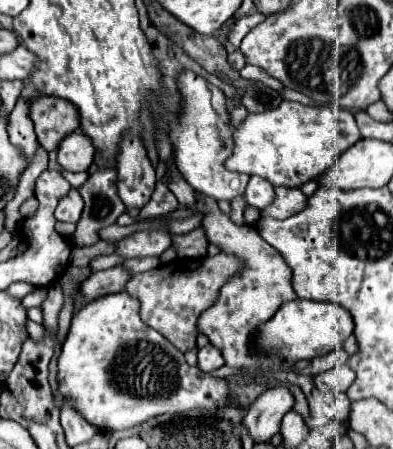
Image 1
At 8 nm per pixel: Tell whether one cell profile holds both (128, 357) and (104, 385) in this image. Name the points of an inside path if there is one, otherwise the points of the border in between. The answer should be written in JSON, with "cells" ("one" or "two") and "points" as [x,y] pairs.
{"cells":"one","points":[[118,371]]}

